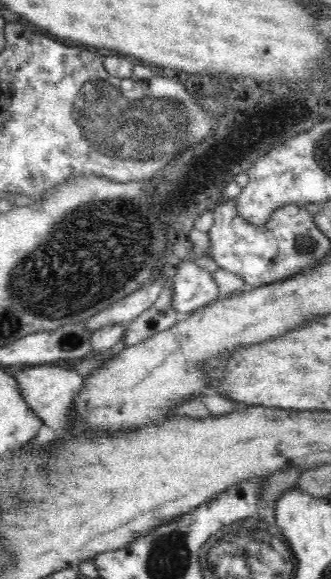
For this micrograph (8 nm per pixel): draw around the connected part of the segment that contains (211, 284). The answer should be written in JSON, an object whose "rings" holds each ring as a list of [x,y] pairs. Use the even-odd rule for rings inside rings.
{"rings":[[[184,258],[183,262],[176,266],[173,288],[172,309],[183,316],[220,298],[219,286],[213,274],[196,265],[192,259]]]}

